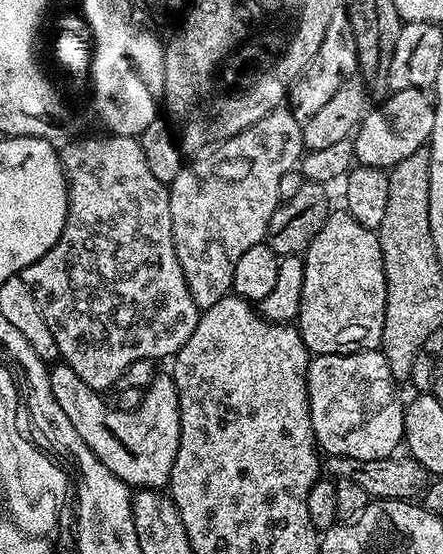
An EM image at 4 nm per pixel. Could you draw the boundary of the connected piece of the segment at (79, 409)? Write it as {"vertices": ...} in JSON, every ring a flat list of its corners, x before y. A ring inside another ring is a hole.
{"vertices":[[61,361,49,367,49,380,51,381,51,394,55,396,55,402,59,409,67,413,71,425,75,425,75,433,87,441,91,453,126,483,130,489,165,489,168,488,171,469,175,465,175,457,179,449,179,393,175,389,175,381,172,374,161,373,154,379,150,387,145,388,145,399,134,411,118,411,116,406,105,407,102,392,91,389,75,369]]}

